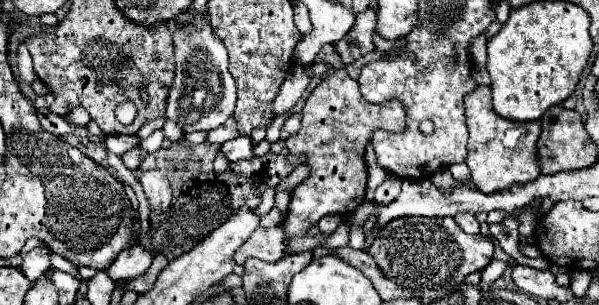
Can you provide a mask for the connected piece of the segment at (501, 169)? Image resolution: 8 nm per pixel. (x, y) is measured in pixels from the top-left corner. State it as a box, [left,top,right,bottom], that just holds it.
[465,86,541,194]

